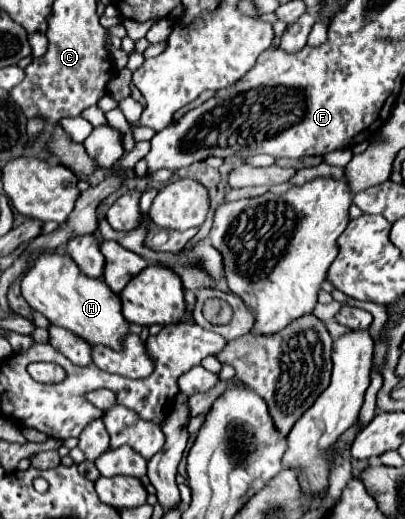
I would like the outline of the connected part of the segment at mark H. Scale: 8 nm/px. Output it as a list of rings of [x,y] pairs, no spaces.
[[[42,251],[22,275],[20,293],[26,303],[50,319],[50,323],[74,331],[90,345],[100,343],[118,351],[122,335],[128,333],[128,321],[122,317],[118,295],[112,293],[102,279],[86,279],[74,259],[66,253]]]

